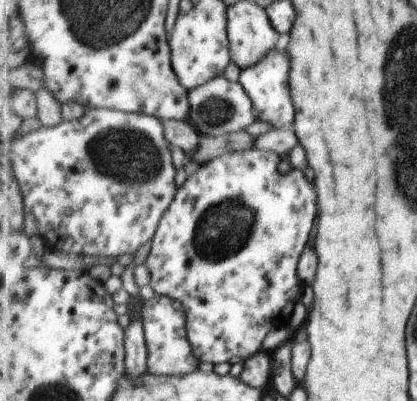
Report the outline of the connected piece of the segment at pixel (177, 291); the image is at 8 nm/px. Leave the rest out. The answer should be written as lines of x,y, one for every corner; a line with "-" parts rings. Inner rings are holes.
251,148
243,152
229,152
225,156
213,158
208,164
200,165
199,169
193,175
187,177
185,183
176,193
170,208
164,213
160,221
160,227
157,228
156,235
152,242
152,248
147,258
146,264
151,270
152,288
157,294
169,296
174,300
180,301
186,309
186,318
188,325
188,338
192,348
200,361
217,364
224,364
227,361
233,361
233,357
240,357
241,360
248,360
256,353
262,351
263,339
275,331
275,329
285,329
291,323
291,315
295,311
295,305
299,303
297,299
301,297
301,281
297,277
297,263
311,239
311,231
315,225
317,217
317,191
315,185
305,179
301,171
293,168
286,175
281,175
277,171
277,163
282,159
280,154
275,152
266,152
259,148

